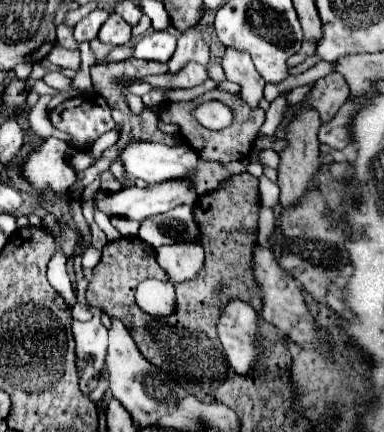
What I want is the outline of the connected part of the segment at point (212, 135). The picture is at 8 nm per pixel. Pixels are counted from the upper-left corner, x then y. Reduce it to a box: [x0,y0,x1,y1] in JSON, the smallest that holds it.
[159,96,265,164]

